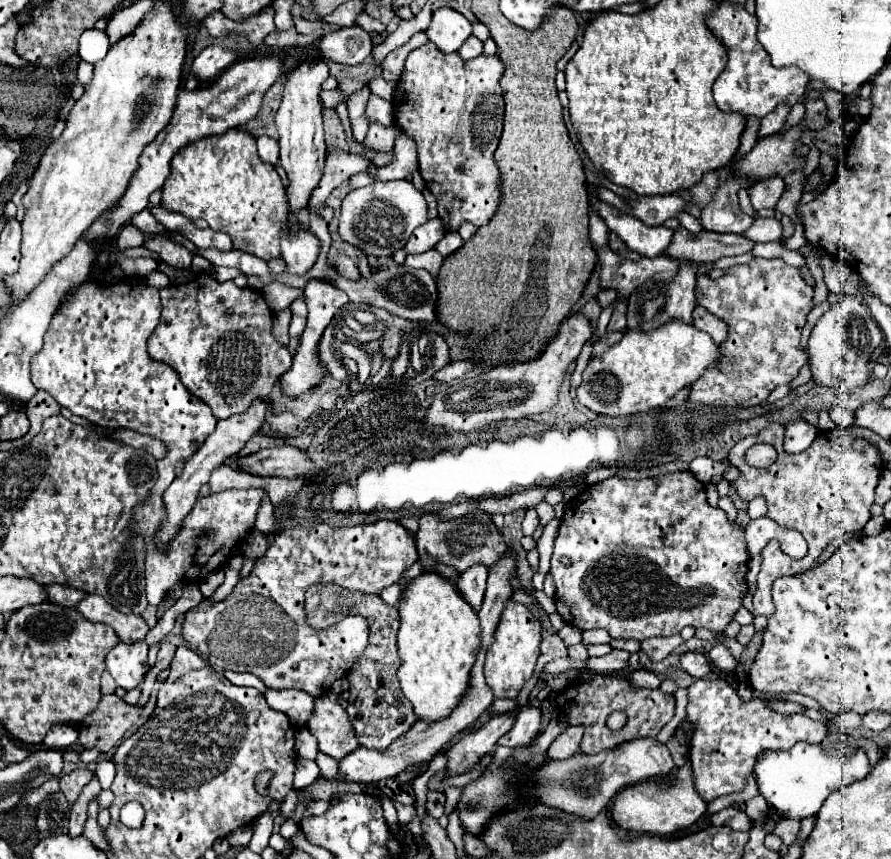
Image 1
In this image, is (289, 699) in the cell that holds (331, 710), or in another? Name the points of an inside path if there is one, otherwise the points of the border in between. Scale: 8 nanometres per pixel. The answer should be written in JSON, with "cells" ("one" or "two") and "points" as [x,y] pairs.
{"cells":"two","points":[[307,727],[308,720],[310,720],[310,718],[314,715],[314,708],[316,705],[317,697]]}

